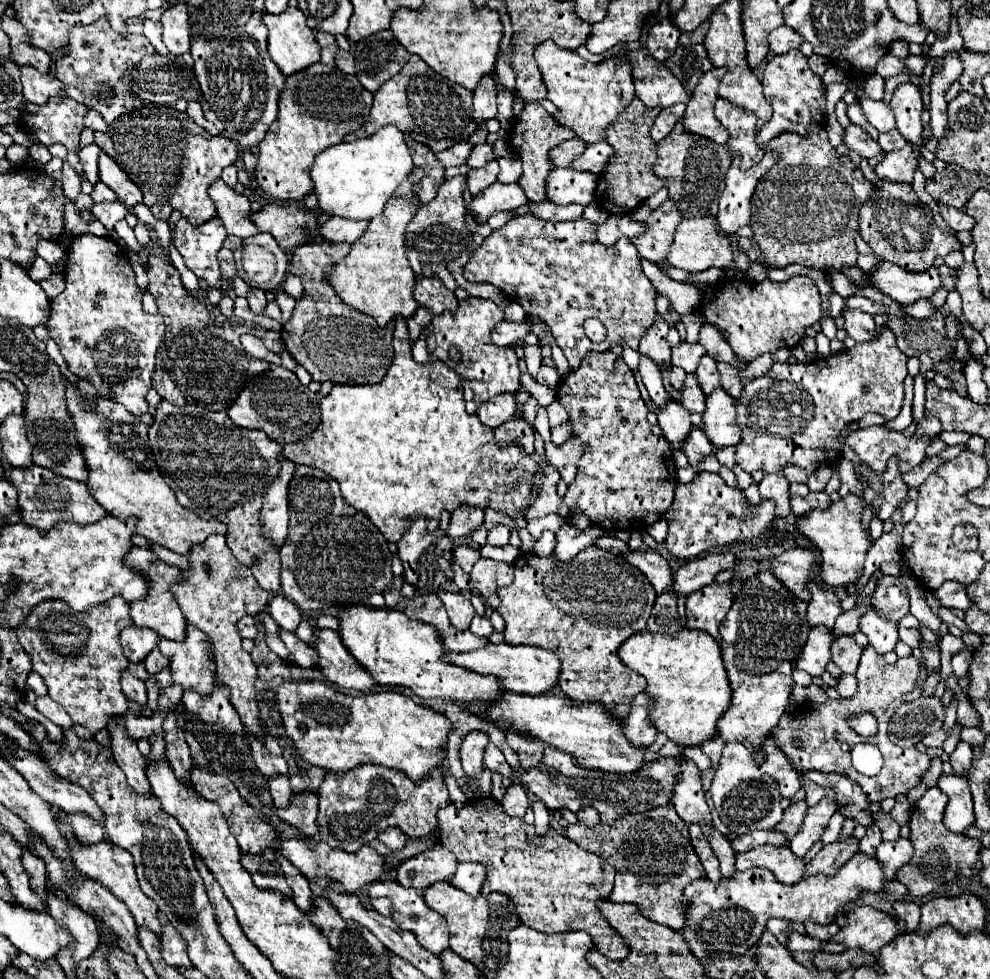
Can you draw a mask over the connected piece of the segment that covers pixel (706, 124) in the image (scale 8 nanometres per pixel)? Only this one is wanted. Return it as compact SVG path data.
M725 69L707 71L693 89L691 101L687 103L683 115L683 129L687 129L687 133L707 137L719 145L725 145L729 141L729 131L713 115L713 105L717 101L717 87L723 75Z

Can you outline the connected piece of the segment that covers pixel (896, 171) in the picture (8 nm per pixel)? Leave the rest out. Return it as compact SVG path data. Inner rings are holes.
M909 143L903 149L885 153L885 157L873 167L879 179L895 183L911 183L915 169L917 169L917 157L913 155L913 147Z

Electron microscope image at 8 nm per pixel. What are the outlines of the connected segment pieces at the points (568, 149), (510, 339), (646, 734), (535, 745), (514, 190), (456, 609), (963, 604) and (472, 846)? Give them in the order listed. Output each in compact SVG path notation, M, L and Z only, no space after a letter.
M569 139L561 145L557 145L557 149L553 149L553 153L549 153L549 161L553 163L553 167L563 167L563 165L571 165L571 161L581 155L585 149L585 143L579 139Z
M501 321L501 323L493 329L491 337L493 337L493 341L495 341L497 345L511 345L511 343L523 343L523 339L525 339L525 335L527 335L529 331L531 331L531 329L529 329L529 323L527 323L527 321L523 321L523 323Z
M645 693L635 695L635 699L631 701L631 711L625 719L621 719L621 727L623 727L623 735L629 739L629 743L633 743L639 749L649 747L655 741L657 729L653 727L647 711L649 711L649 697Z
M509 731L506 733L509 747L519 755L521 769L531 769L531 767L541 767L541 757L543 757L545 743L542 741L528 739L518 733Z
M493 183L489 189L483 189L477 197L473 197L473 201L467 205L467 211L477 223L487 223L493 213L511 211L521 205L527 205L527 197L517 183Z
M439 589L437 597L445 605L451 625L459 631L467 631L471 625L471 619L475 617L475 609L473 609L471 601L465 599L461 593L451 593L447 589Z
M947 581L937 591L933 591L933 595L939 599L941 607L947 607L947 609L963 609L963 611L967 611L971 607L971 601L967 597L965 587L961 583L957 583L957 581Z
M493 797L473 799L463 809L457 809L453 803L439 809L437 833L437 843L449 849L459 863L473 861L485 865L487 877L481 895L495 891L507 895L523 925L547 935L581 929L591 935L601 955L609 959L629 955L625 941L597 911L597 899L609 897L615 877L615 869L599 855L581 849L555 829L549 829L545 837L535 837L533 825L524 823L521 818L509 817Z

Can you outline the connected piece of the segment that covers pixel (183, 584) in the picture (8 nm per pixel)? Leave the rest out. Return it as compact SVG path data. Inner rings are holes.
M215 533L205 539L203 545L193 547L187 555L189 569L185 569L183 579L171 585L171 593L177 599L185 619L199 627L211 641L215 649L215 681L219 685L227 685L231 695L229 701L237 709L241 723L251 729L261 739L261 721L259 721L259 705L255 699L255 679L257 667L247 651L241 647L241 637L235 629L237 621L243 615L259 615L267 603L269 593L257 585L249 567L235 563L233 553L225 543L225 535Z

